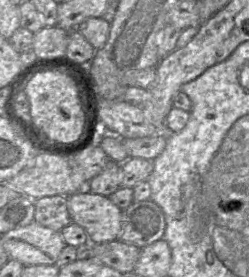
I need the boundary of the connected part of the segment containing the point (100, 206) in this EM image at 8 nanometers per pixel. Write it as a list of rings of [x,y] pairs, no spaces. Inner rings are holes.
[[[84,189],[67,197],[67,207],[72,223],[86,231],[90,244],[119,239],[123,211],[108,197]]]

